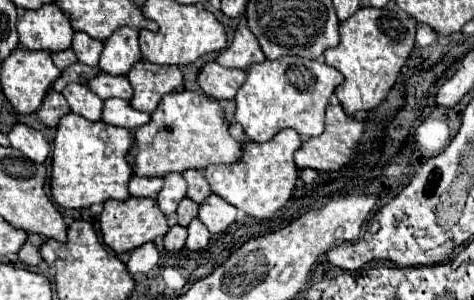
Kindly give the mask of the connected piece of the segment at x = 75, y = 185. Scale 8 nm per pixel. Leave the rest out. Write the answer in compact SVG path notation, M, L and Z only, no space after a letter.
M76 113L60 119L54 151L52 151L52 197L60 207L86 209L94 203L108 199L128 199L128 181L132 167L128 163L128 151L134 147L134 133L108 123L94 123Z

